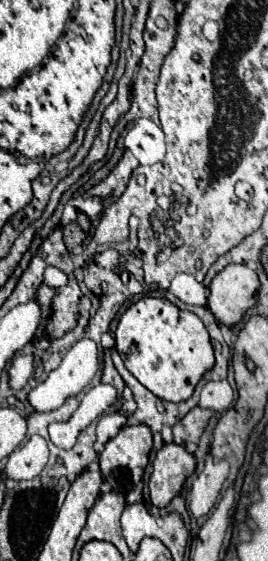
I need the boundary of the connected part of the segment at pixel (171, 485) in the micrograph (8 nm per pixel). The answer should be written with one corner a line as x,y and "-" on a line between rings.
168,443
158,451
152,467
150,499
156,507
166,507
172,497
182,491
184,481
194,473
196,459
184,445

